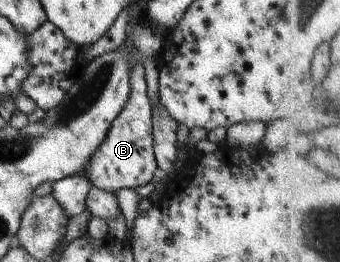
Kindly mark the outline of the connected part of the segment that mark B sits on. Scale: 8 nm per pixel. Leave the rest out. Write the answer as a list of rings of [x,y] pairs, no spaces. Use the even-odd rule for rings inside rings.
[[[133,61],[129,75],[131,75],[131,93],[127,97],[127,103],[109,125],[103,141],[91,153],[85,173],[82,174],[90,185],[111,194],[119,189],[134,190],[135,187],[144,186],[159,175],[153,155],[151,107],[146,94],[142,63]]]

